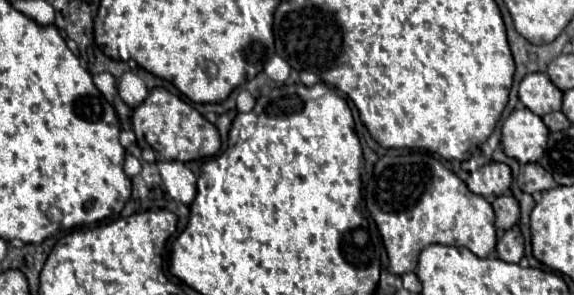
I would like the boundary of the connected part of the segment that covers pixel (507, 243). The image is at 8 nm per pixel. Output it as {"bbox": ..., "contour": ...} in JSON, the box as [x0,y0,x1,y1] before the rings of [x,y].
{"bbox":[497,225,525,263],"contour":[[[517,225],[511,227],[509,231],[505,231],[505,235],[497,241],[497,255],[503,261],[519,263],[523,257],[523,251],[525,251],[525,241],[523,241],[523,235]]]}

